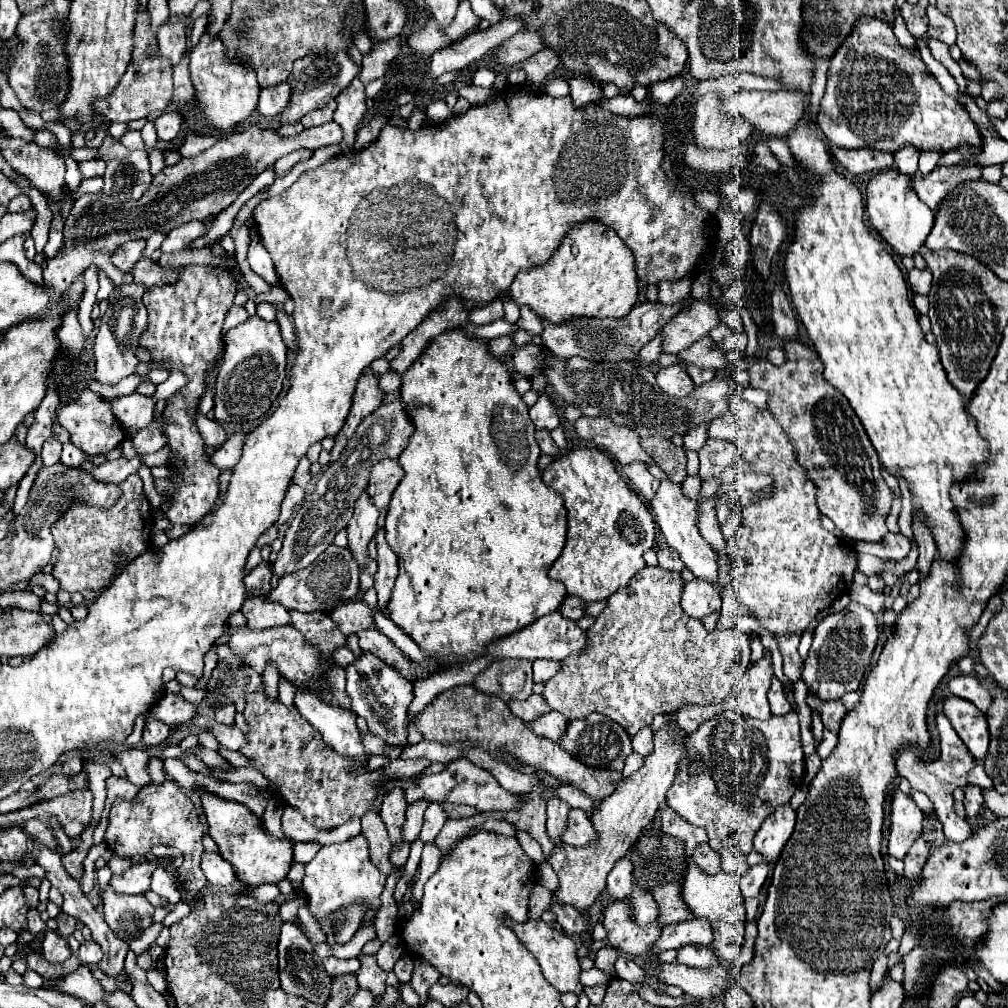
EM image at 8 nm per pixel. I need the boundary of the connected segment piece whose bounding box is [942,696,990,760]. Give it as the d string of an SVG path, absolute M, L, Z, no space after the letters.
M946 696L942 710L950 720L952 728L956 730L956 734L960 736L960 740L970 750L970 754L976 760L982 760L988 752L990 742L986 716L968 700L962 700L958 696Z

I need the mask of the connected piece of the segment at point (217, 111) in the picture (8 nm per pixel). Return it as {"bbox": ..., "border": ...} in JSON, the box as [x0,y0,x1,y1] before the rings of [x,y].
{"bbox":[190,32,260,130],"border":[[[210,32],[202,34],[200,42],[192,48],[190,54],[190,72],[198,108],[216,130],[230,130],[236,124],[246,122],[256,110],[260,86],[254,68],[250,68],[250,64],[232,62],[226,56],[226,46],[218,36],[210,36]]]}

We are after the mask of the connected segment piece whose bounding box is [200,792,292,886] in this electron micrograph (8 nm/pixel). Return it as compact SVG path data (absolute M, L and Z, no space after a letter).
M200 794L204 814L208 820L208 834L216 842L220 856L228 860L238 876L240 882L248 886L260 886L266 882L280 882L286 878L290 866L292 866L292 842L290 840L278 840L274 838L260 818L256 818L246 806L230 800L216 798L212 794Z

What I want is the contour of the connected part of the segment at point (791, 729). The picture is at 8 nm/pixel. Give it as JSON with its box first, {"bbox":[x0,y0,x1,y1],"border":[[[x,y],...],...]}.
{"bbox":[666,712,804,854],"border":[[[722,712],[720,716],[706,720],[696,732],[692,732],[684,744],[686,752],[678,760],[678,770],[672,788],[668,790],[666,804],[682,816],[686,822],[700,826],[708,832],[710,848],[720,850],[726,846],[740,848],[744,854],[752,850],[754,834],[760,824],[782,804],[788,804],[792,794],[800,788],[804,780],[804,752],[800,746],[800,724],[798,714],[790,712],[786,716],[772,716],[772,736],[764,736],[764,722],[750,720],[736,712]]]}

